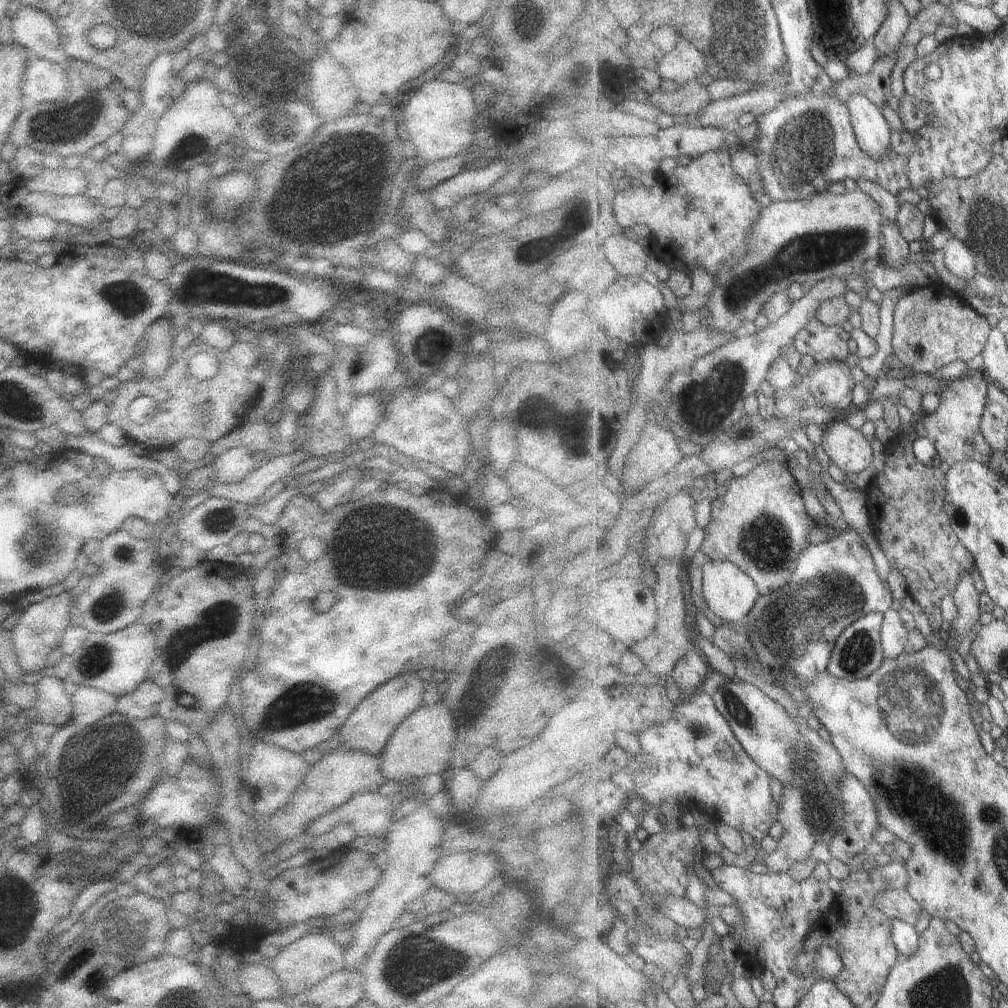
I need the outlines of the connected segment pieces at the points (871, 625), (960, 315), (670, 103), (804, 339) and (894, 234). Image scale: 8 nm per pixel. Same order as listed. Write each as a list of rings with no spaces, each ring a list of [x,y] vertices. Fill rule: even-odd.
[[[875,611],[854,621],[840,636],[832,656],[832,663],[827,669],[829,674],[850,681],[860,681],[872,677],[884,664],[886,654],[883,652],[882,630],[886,613]]]
[[[937,283],[934,286],[926,286],[926,288],[914,288],[898,305],[895,310],[895,330],[893,336],[893,349],[897,358],[908,368],[917,371],[920,374],[928,375],[936,370],[944,370],[944,366],[952,366],[952,362],[972,362],[974,358],[980,358],[980,354],[984,354],[985,347],[988,346],[989,339],[992,337],[994,328],[990,324],[988,318],[978,314],[974,308],[961,296],[950,292],[943,284]]]
[[[693,81],[683,85],[675,92],[655,92],[648,104],[656,114],[664,112],[670,115],[688,116],[700,113],[713,101],[709,86]],[[653,106],[656,106],[656,110],[653,109]]]
[[[816,318],[812,320],[802,331],[798,332],[794,338],[793,345],[800,354],[811,355],[816,362],[818,361],[844,361],[850,354],[848,340],[851,339],[851,333],[844,330],[842,325],[828,325]]]
[[[897,220],[884,226],[883,242],[881,262],[887,266],[896,266],[896,268],[902,269],[910,256],[910,242],[902,235]]]

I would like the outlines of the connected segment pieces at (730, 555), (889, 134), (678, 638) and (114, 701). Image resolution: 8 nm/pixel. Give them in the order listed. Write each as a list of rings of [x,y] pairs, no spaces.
[[[764,460],[746,477],[734,476],[728,484],[728,490],[724,490],[713,502],[711,521],[704,529],[706,534],[701,550],[712,561],[738,564],[755,580],[764,595],[782,589],[795,572],[798,556],[811,545],[809,536],[817,525],[806,510],[806,502],[802,498],[804,492],[794,474],[786,466],[774,461]]]
[[[853,93],[846,104],[851,112],[852,127],[859,138],[860,147],[876,159],[887,157],[894,131],[882,114],[882,108],[868,96],[859,93]]]
[[[663,559],[657,563],[655,570],[660,583],[655,594],[659,604],[659,623],[653,634],[630,648],[643,659],[646,669],[652,676],[655,675],[663,680],[666,680],[676,669],[680,659],[691,649],[696,649],[691,640],[692,630],[689,625],[691,620],[688,615],[688,606],[686,606],[686,596],[684,596],[684,584],[682,584],[682,569],[685,566],[687,563],[682,559],[673,561]]]
[[[82,686],[72,696],[73,717],[70,724],[78,728],[90,728],[117,711],[119,699],[111,693],[93,687]]]

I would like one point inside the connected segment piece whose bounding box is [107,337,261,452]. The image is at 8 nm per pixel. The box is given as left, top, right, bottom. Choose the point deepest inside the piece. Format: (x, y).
(187, 408)

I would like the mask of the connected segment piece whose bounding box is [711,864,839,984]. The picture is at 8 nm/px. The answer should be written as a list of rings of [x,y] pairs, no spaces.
[[[723,864],[711,871],[718,886],[736,899],[737,909],[744,921],[732,924],[728,936],[737,945],[744,958],[754,954],[763,970],[771,971],[780,984],[796,978],[793,972],[795,959],[806,950],[806,942],[815,930],[811,916],[816,912],[828,913],[839,896],[813,876],[806,881],[796,881],[792,872],[758,874],[749,869]]]

